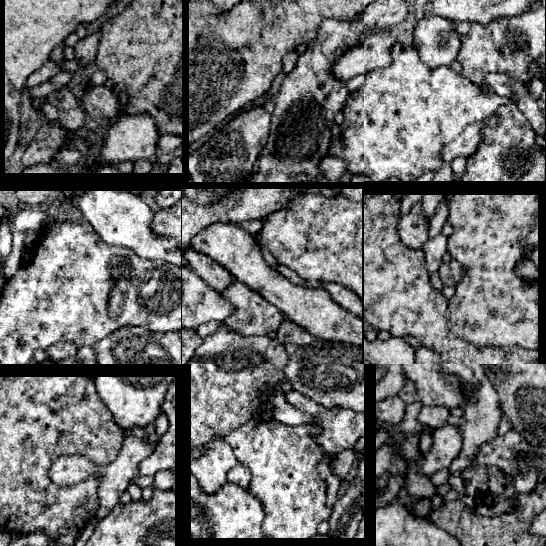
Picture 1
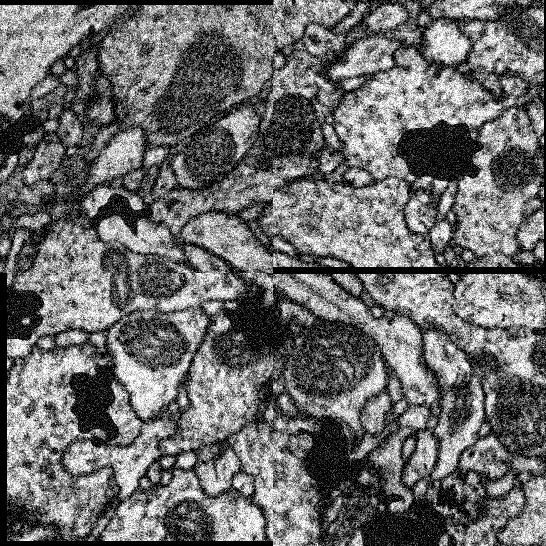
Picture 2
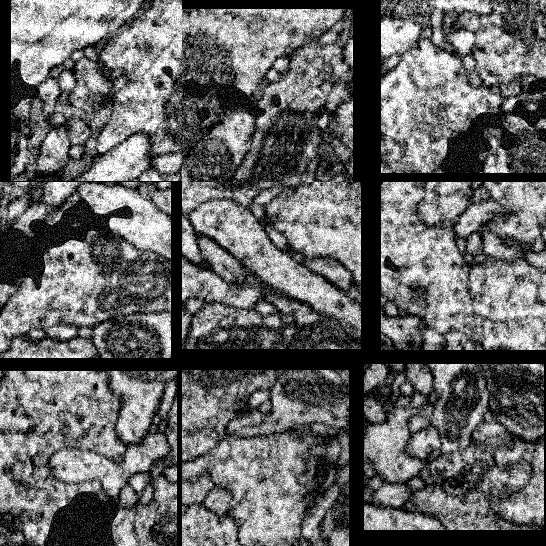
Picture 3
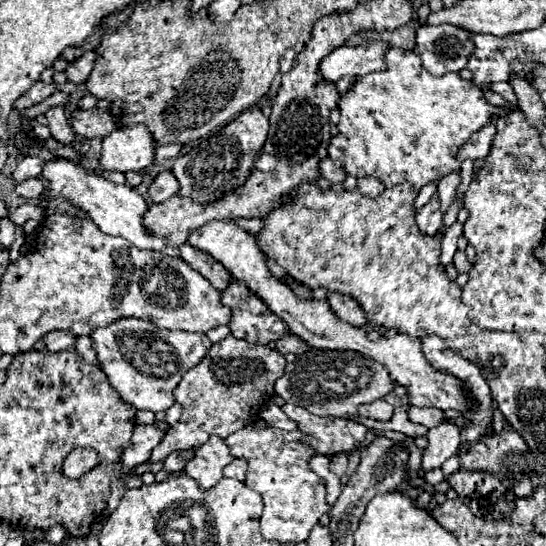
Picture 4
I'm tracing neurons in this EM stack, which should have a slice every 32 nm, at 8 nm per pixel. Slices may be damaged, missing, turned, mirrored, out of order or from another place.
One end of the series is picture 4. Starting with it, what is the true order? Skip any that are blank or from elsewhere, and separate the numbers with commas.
4, 1, 2, 3

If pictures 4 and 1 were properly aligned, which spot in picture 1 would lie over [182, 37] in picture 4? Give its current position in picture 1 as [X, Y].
[177, 20]

